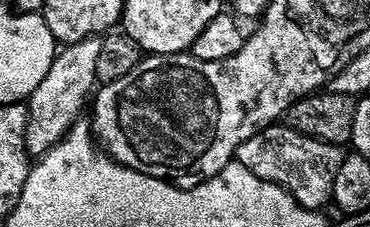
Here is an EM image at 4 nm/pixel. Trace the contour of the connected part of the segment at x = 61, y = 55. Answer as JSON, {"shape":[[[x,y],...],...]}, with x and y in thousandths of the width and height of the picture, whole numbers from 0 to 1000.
{"shape":[[[235,159],[197,194],[170,198],[154,225],[135,308],[124,308],[124,344],[103,361],[70,445],[76,533],[70,537],[70,661],[78,692],[116,687],[135,643],[146,643],[184,586],[195,551],[219,524],[232,445],[251,419],[265,357],[257,335],[262,251],[273,233],[276,172],[270,159]]]}

